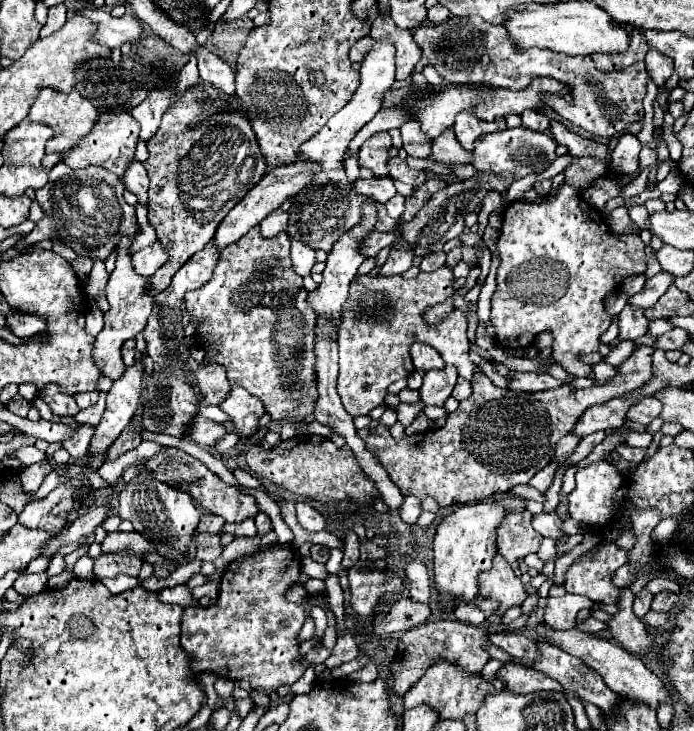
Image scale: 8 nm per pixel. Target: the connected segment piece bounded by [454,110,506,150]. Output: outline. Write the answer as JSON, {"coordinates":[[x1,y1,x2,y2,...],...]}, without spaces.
{"coordinates":[[468,110,458,114,456,116,456,122,454,122,454,132,456,132,456,138,458,142,462,144,462,148,466,150,472,150,474,146,474,140,488,134,488,132,496,132,496,130,504,130,506,126,506,120,504,118,498,118,498,122,480,122,480,118,476,114,470,114]]}

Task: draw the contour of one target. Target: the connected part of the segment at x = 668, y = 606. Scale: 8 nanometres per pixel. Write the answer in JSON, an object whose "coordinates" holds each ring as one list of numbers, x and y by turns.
{"coordinates":[[660,592,660,594,654,594,654,600,652,600,652,610,656,612,668,612,676,606,678,602,678,596,672,594,672,592]]}

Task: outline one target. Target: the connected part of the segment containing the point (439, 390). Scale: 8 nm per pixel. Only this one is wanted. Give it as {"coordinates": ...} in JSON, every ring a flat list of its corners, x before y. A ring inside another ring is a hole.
{"coordinates":[[444,366,442,370,430,370,424,374,424,382,420,388,420,400,424,406,444,406,446,398,452,394,458,372,454,366]]}

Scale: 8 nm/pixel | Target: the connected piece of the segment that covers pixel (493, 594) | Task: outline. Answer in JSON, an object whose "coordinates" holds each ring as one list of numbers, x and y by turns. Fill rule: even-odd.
{"coordinates":[[494,556,492,568,480,572,480,596,498,602,498,612,504,614,512,606,520,606,528,592,520,578,514,576,514,570,502,556]]}

